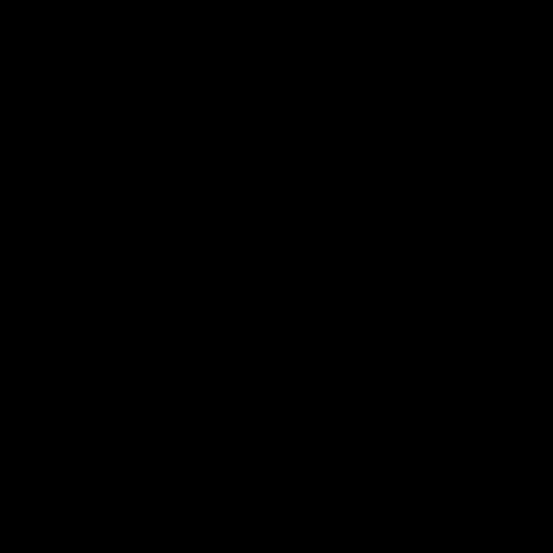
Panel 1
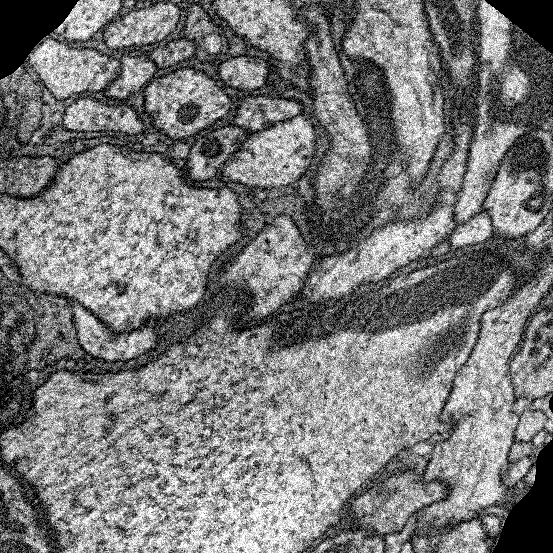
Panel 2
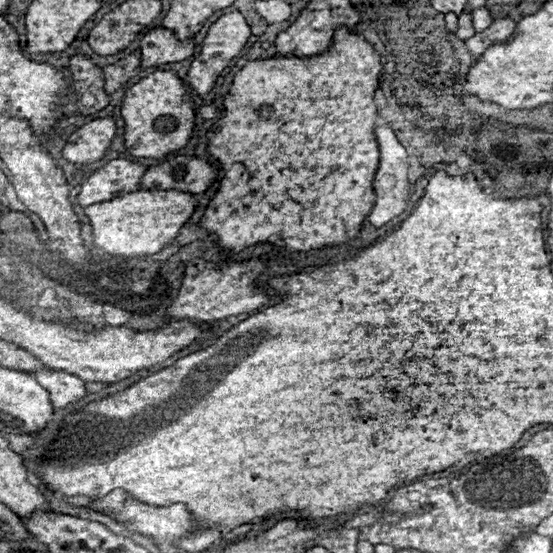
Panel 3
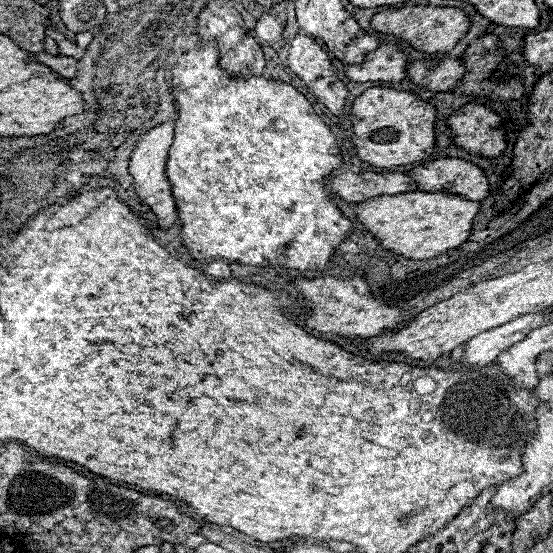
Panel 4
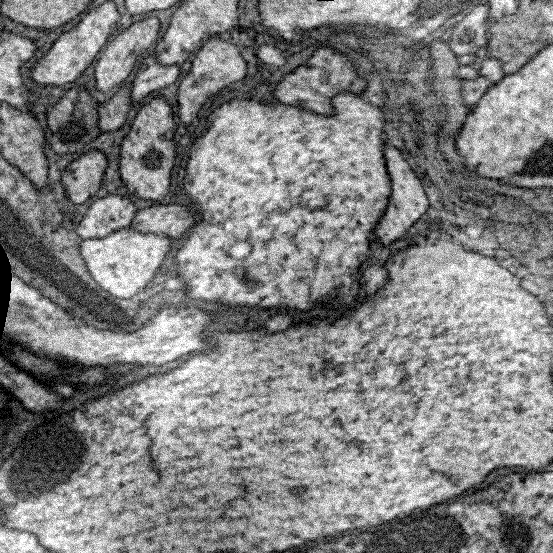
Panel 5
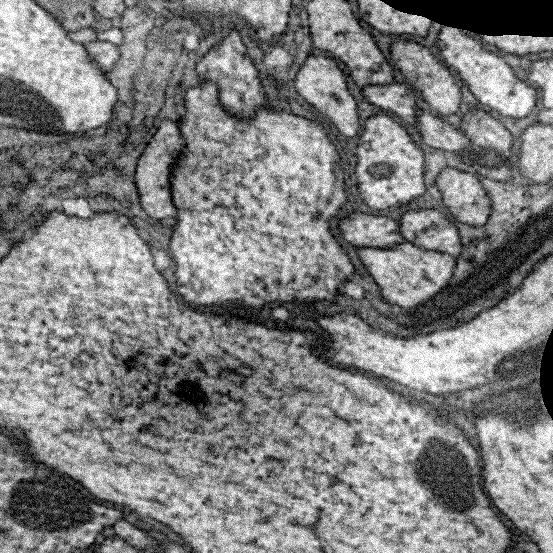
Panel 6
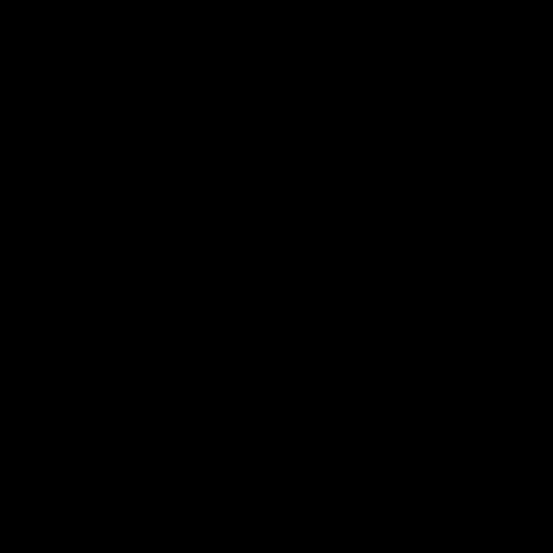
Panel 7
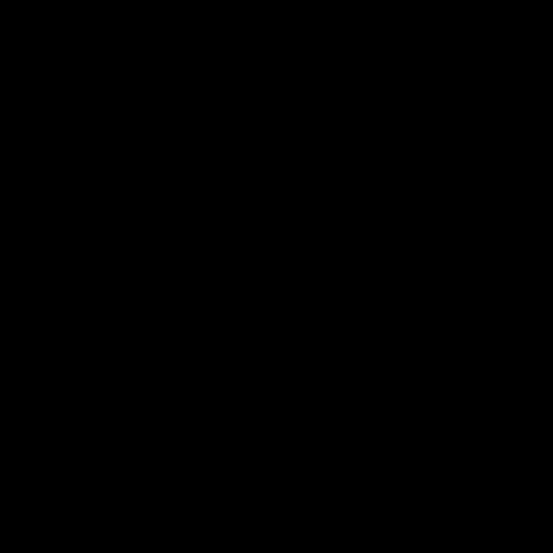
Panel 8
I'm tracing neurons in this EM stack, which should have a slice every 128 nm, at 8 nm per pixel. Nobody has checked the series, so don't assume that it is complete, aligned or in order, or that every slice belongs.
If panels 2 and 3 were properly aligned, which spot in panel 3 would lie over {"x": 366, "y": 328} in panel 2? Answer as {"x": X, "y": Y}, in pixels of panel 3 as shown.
{"x": 213, "y": 387}

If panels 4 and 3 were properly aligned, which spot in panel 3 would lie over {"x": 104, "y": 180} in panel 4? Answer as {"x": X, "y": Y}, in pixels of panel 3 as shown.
{"x": 430, "y": 173}

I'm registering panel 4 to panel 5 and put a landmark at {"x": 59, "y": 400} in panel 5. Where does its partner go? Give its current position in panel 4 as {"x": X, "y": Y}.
{"x": 476, "y": 345}

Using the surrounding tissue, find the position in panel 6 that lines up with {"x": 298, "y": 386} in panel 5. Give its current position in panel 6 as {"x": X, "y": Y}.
{"x": 203, "y": 364}

